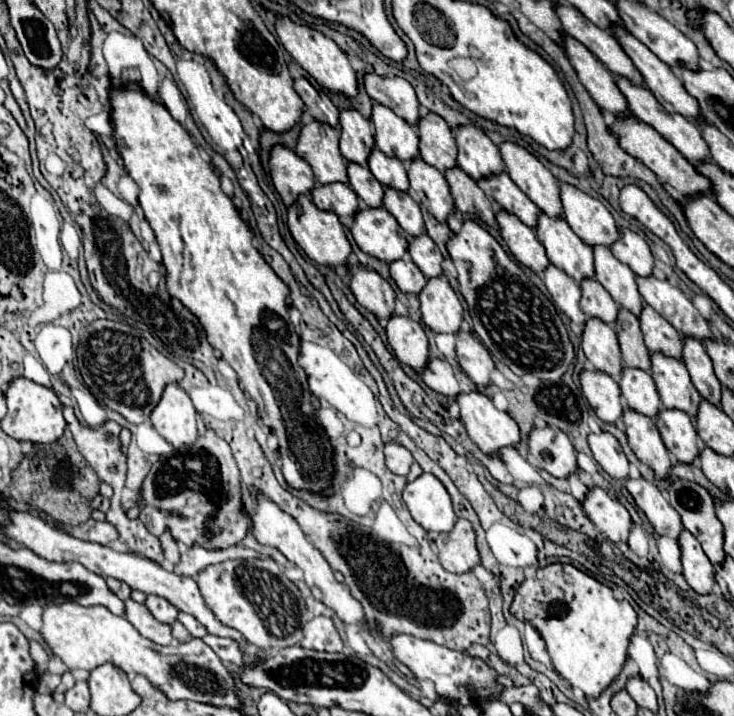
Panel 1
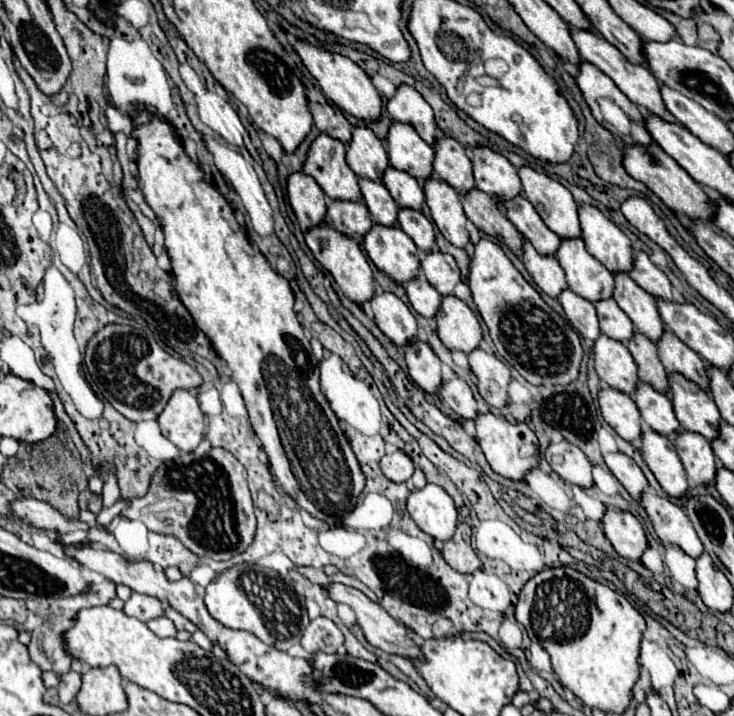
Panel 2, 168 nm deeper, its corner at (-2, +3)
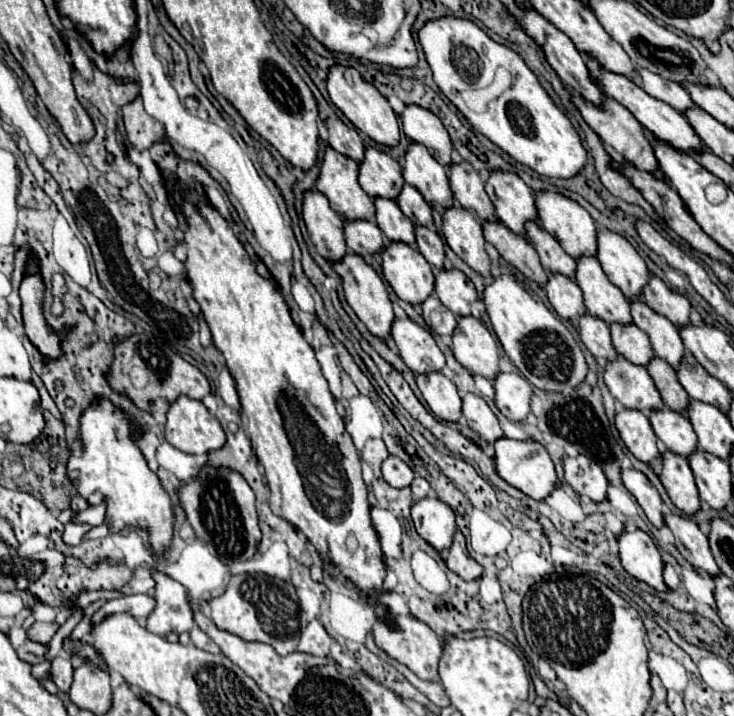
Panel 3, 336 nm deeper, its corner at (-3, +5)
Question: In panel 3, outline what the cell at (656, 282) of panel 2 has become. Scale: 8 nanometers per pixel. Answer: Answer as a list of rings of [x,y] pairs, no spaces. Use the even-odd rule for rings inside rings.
[[[650,274],[650,282],[644,286],[642,296],[652,310],[666,316],[674,326],[690,322],[690,302],[682,294],[672,292],[658,276]]]

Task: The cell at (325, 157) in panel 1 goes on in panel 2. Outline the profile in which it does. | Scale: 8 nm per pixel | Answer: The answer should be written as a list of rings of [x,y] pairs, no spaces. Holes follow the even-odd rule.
[[[325,134],[311,144],[303,172],[321,186],[331,200],[363,202],[355,172],[345,162],[345,146]]]

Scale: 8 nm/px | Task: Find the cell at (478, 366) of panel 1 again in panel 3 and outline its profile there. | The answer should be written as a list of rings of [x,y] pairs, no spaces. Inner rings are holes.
[[[498,372],[498,378],[492,380],[494,386],[494,404],[498,410],[514,420],[522,422],[530,414],[530,382],[516,372]]]

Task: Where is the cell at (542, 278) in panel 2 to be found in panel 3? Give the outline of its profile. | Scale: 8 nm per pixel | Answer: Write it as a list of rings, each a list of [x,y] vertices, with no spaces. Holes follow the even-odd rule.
[[[548,272],[548,282],[544,284],[544,290],[548,294],[548,300],[552,308],[566,320],[576,320],[580,314],[584,314],[584,302],[582,302],[582,290],[578,284],[564,274]]]

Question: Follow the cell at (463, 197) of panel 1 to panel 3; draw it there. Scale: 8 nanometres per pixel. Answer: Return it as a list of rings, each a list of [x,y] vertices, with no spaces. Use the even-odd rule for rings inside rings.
[[[482,222],[484,238],[500,252],[500,256],[516,266],[524,276],[536,280],[538,286],[546,284],[546,270],[540,264],[540,258],[534,246],[522,234],[514,234],[502,222]]]

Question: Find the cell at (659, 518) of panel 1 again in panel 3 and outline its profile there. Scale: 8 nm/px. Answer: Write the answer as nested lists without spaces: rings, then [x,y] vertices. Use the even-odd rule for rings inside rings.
[[[664,514],[664,524],[674,534],[674,546],[678,552],[694,566],[702,568],[708,574],[718,574],[718,566],[714,562],[714,556],[708,546],[706,534],[698,528],[696,522],[692,522],[688,516],[682,514]]]

